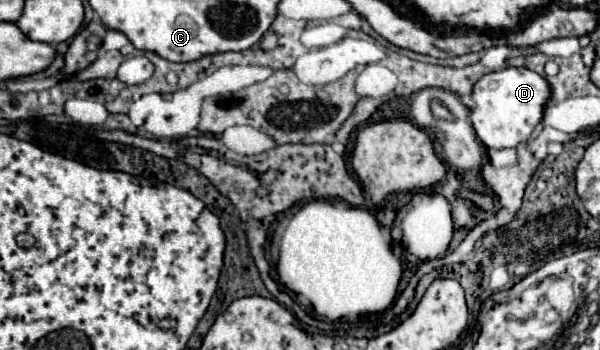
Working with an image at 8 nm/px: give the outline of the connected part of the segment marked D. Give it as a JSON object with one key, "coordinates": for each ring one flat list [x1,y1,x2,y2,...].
{"coordinates":[[507,67,483,75,475,83,471,97,477,103,471,111,471,119,483,145,493,149,509,149,525,143,541,123,547,101,551,99,551,85,545,77,527,67]]}

